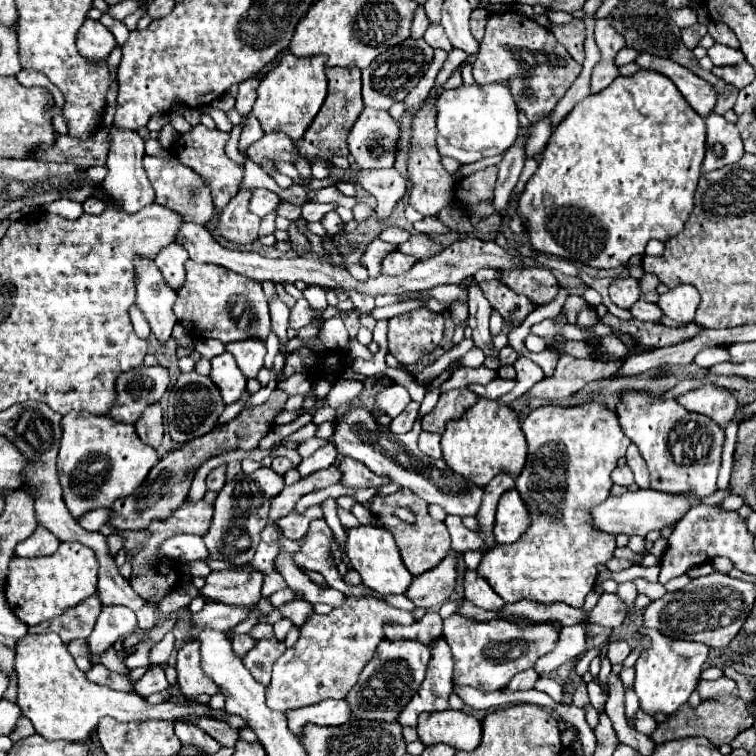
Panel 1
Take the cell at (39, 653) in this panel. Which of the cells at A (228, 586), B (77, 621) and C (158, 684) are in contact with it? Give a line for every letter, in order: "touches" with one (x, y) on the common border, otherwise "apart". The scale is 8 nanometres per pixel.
A: apart
B: touches (49, 632)
C: touches (138, 693)

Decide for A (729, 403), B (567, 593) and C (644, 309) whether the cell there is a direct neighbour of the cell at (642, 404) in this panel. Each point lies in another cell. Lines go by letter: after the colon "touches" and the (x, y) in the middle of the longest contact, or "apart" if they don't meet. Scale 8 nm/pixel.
A: touches (701, 414)
B: touches (622, 429)
C: apart

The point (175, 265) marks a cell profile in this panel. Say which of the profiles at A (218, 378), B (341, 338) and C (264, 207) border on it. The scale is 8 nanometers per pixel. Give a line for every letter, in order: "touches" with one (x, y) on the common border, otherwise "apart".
A: apart
B: apart
C: apart

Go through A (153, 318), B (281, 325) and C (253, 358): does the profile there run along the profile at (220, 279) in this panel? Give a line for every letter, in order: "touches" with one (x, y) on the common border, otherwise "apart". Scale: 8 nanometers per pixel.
A: touches (173, 307)
B: touches (269, 315)
C: touches (245, 338)

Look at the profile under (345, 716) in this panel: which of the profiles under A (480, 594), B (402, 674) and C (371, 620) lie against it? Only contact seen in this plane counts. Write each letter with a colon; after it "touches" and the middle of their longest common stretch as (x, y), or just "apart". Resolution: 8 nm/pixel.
A: apart
B: touches (351, 706)
C: touches (316, 703)

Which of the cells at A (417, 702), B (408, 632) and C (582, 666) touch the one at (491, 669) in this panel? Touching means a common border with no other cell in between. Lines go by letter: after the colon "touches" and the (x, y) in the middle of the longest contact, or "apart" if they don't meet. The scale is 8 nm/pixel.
A: touches (452, 658)
B: touches (441, 627)
C: apart

